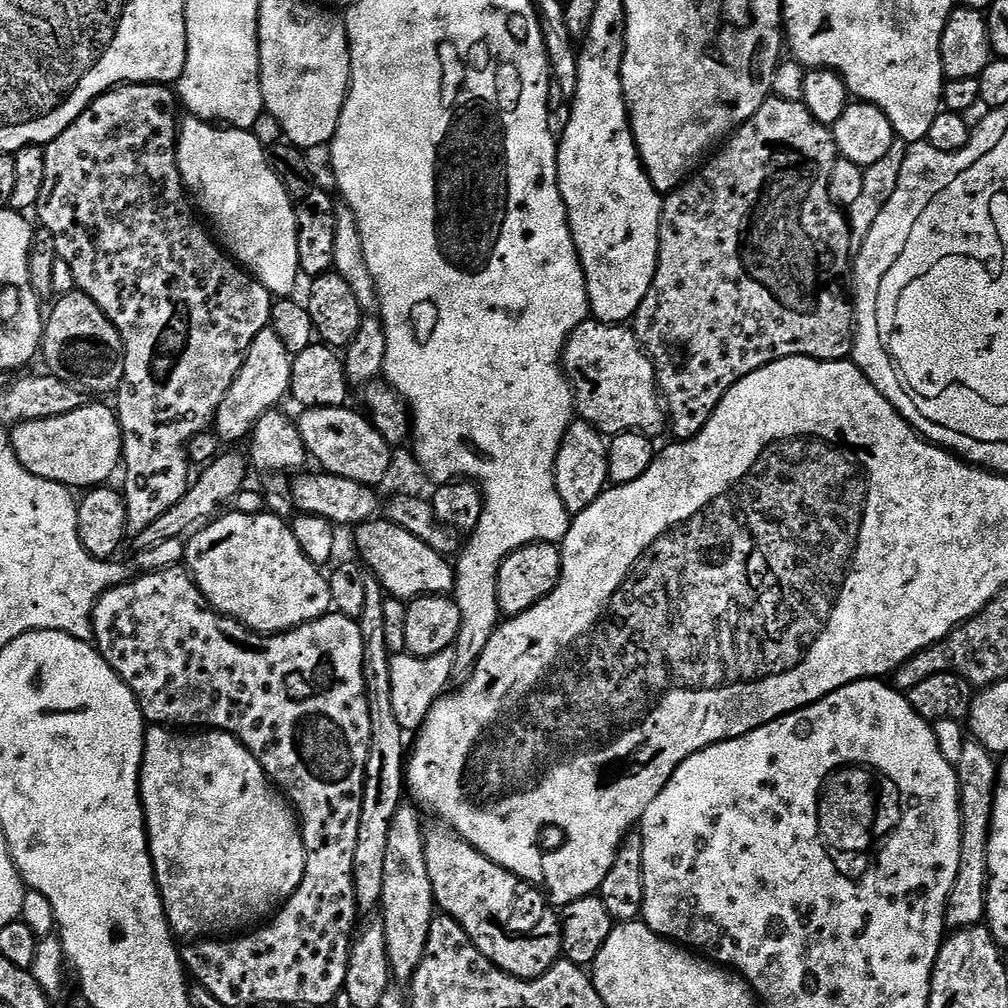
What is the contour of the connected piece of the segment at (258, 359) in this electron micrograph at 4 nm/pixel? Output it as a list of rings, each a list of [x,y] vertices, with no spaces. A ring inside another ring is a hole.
[[[269,326],[264,328],[248,351],[242,370],[234,378],[230,390],[226,390],[223,402],[218,406],[214,421],[214,431],[221,441],[240,440],[251,433],[252,428],[262,418],[262,414],[273,411],[283,396],[289,395],[292,386],[292,358],[282,338]]]

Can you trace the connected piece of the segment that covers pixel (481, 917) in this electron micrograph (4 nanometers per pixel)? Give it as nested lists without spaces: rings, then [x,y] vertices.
[[[429,827],[424,837],[426,846],[426,870],[430,870],[430,886],[434,886],[436,907],[441,913],[454,918],[466,930],[470,942],[494,966],[506,974],[523,980],[533,980],[556,965],[562,956],[562,926],[560,912],[550,903],[549,897],[535,884],[498,866],[489,856],[483,856],[477,848],[471,848],[451,827]]]

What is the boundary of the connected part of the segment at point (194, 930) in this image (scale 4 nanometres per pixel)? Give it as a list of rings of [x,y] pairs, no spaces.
[[[162,724],[145,727],[144,757],[140,767],[140,801],[144,807],[144,826],[148,829],[148,849],[156,871],[156,885],[164,903],[168,924],[177,937],[208,938],[213,934],[243,933],[257,922],[269,919],[281,904],[288,901],[290,894],[298,890],[308,857],[308,851],[304,849],[304,834],[300,831],[300,821],[291,803],[268,779],[268,775],[264,773],[264,768],[256,761],[254,754],[250,754],[250,750],[246,750],[243,742],[231,736],[229,732],[200,730],[195,734],[189,734],[184,730],[173,731],[171,727]]]

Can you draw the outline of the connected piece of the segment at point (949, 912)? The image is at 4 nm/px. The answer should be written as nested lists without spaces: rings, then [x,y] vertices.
[[[965,742],[962,758],[954,767],[960,783],[960,861],[944,911],[945,925],[952,930],[977,927],[985,919],[988,910],[988,831],[992,828],[998,760],[981,744]]]

